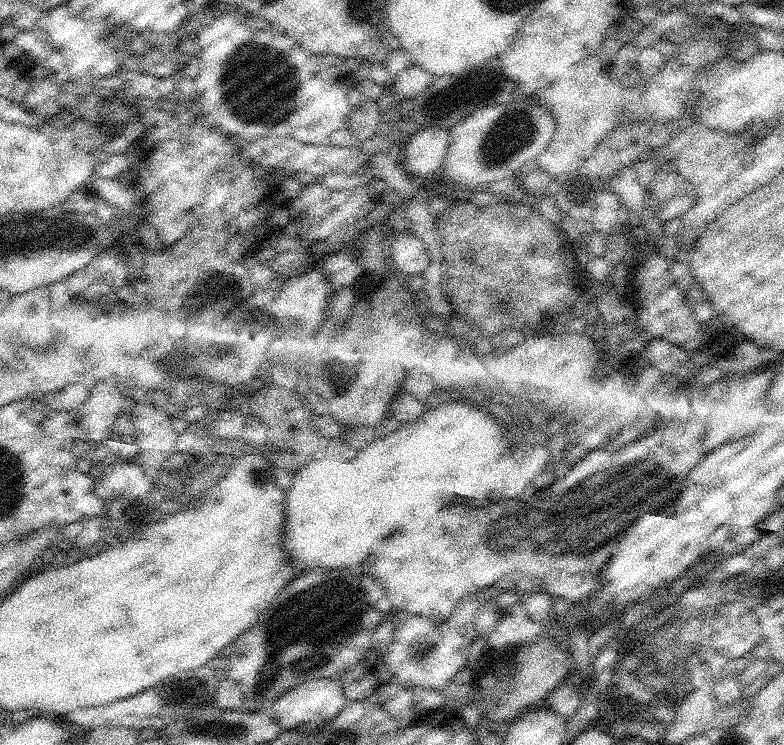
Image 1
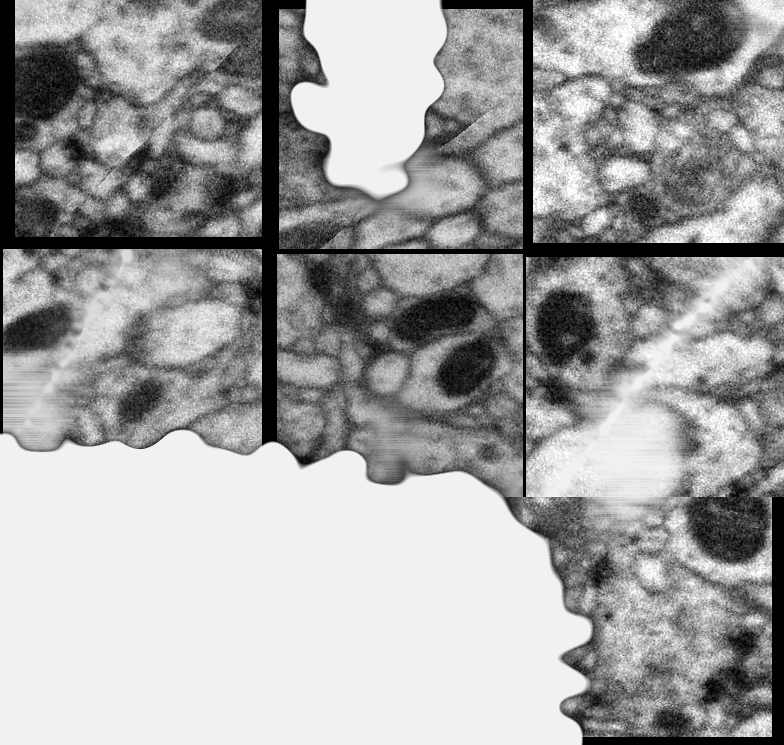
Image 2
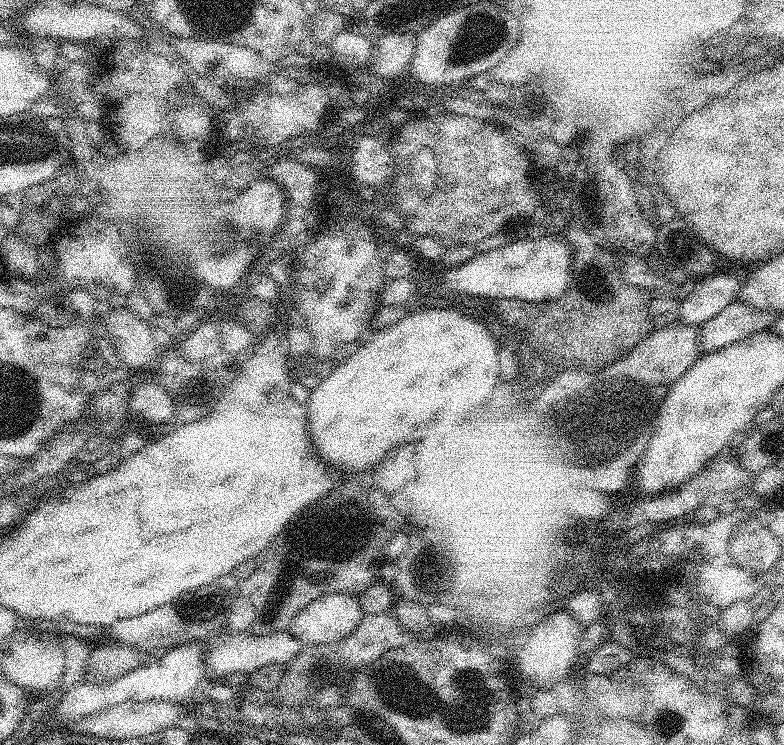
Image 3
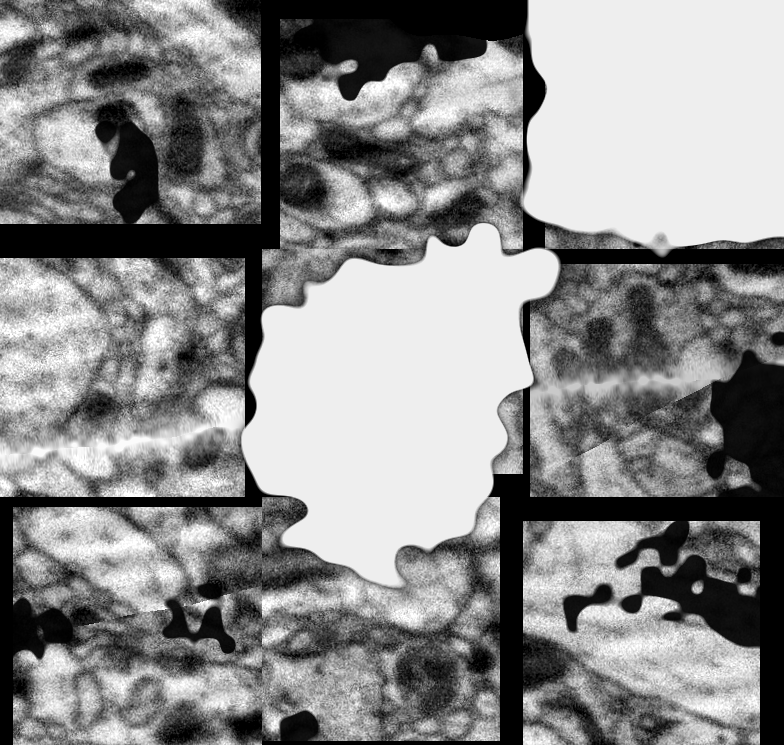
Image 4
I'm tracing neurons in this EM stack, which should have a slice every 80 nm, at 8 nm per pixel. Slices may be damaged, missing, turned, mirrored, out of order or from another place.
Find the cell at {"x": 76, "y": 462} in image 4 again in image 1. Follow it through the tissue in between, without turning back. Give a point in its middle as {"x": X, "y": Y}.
{"x": 746, "y": 391}

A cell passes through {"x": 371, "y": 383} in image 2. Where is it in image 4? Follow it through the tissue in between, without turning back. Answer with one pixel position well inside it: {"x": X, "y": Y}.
{"x": 395, "y": 199}

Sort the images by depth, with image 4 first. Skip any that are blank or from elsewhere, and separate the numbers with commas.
4, 3, 1, 2

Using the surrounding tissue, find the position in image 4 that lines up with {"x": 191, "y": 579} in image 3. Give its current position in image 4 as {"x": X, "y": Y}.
{"x": 672, "y": 695}

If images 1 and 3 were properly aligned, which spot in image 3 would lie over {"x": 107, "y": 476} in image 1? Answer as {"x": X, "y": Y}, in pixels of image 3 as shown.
{"x": 120, "y": 391}

